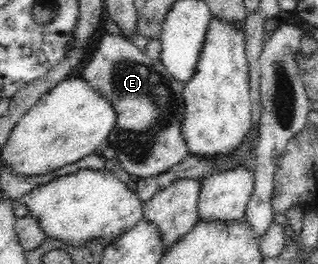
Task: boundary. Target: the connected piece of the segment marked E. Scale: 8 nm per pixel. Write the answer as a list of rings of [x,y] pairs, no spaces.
[[[101,33],[80,72],[113,102],[117,125],[108,141],[121,167],[134,179],[158,176],[187,157],[189,148],[181,133],[184,83],[175,79],[160,59],[152,59],[124,37]]]

